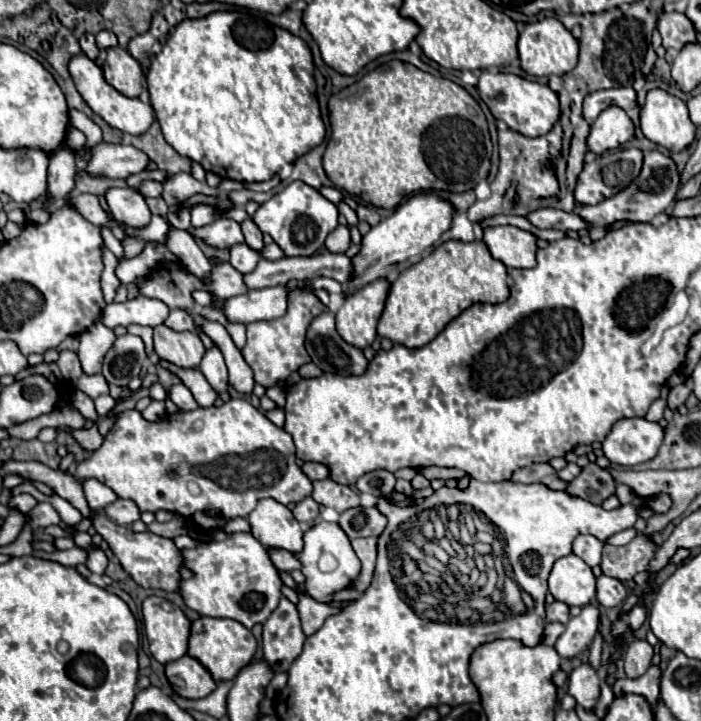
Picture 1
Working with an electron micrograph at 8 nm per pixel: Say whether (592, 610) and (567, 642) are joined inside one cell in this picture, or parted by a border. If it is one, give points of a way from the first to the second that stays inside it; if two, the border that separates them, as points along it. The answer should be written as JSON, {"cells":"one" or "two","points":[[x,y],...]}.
{"cells":"one","points":[[581,639]]}

